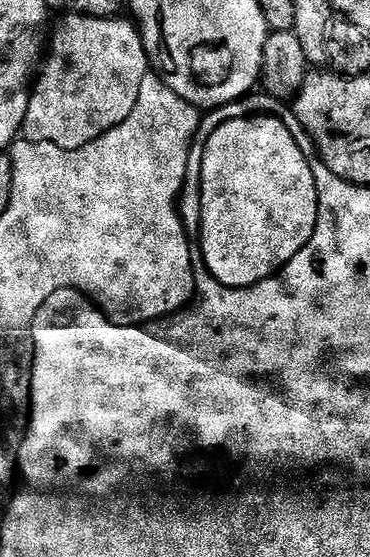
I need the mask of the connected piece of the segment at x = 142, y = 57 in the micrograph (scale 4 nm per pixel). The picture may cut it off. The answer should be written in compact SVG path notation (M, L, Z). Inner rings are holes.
M94 19L89 23L82 23L86 25L62 25L54 33L54 38L50 41L50 54L41 62L40 68L36 73L36 80L33 82L32 88L28 93L28 100L26 103L26 114L22 116L22 127L20 130L21 136L27 141L39 141L40 143L48 143L55 145L61 149L79 149L88 143L92 143L95 138L99 137L101 133L106 133L112 126L119 125L125 119L127 112L132 104L132 94L137 90L138 85L142 82L143 77L147 76L148 58L144 48L143 38L140 36L139 30L134 29L130 25L125 25L122 19Z

